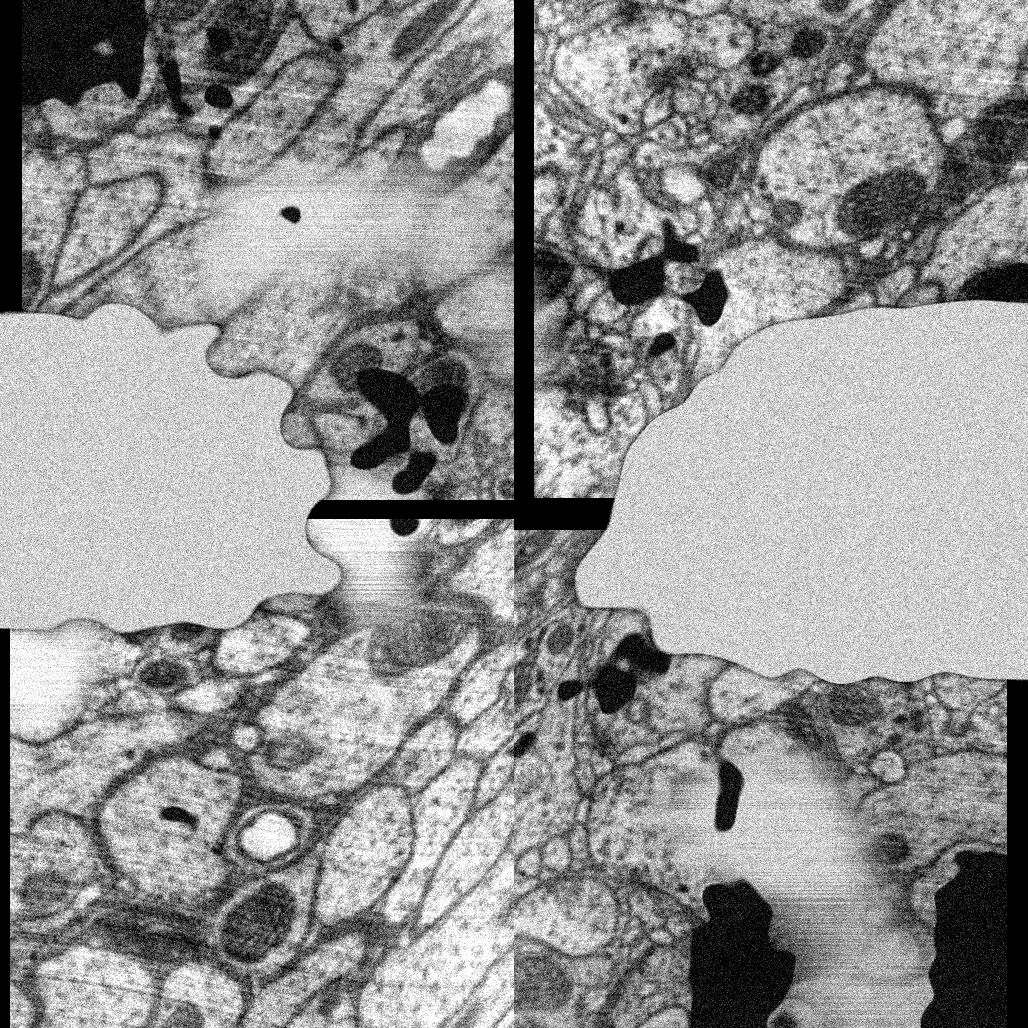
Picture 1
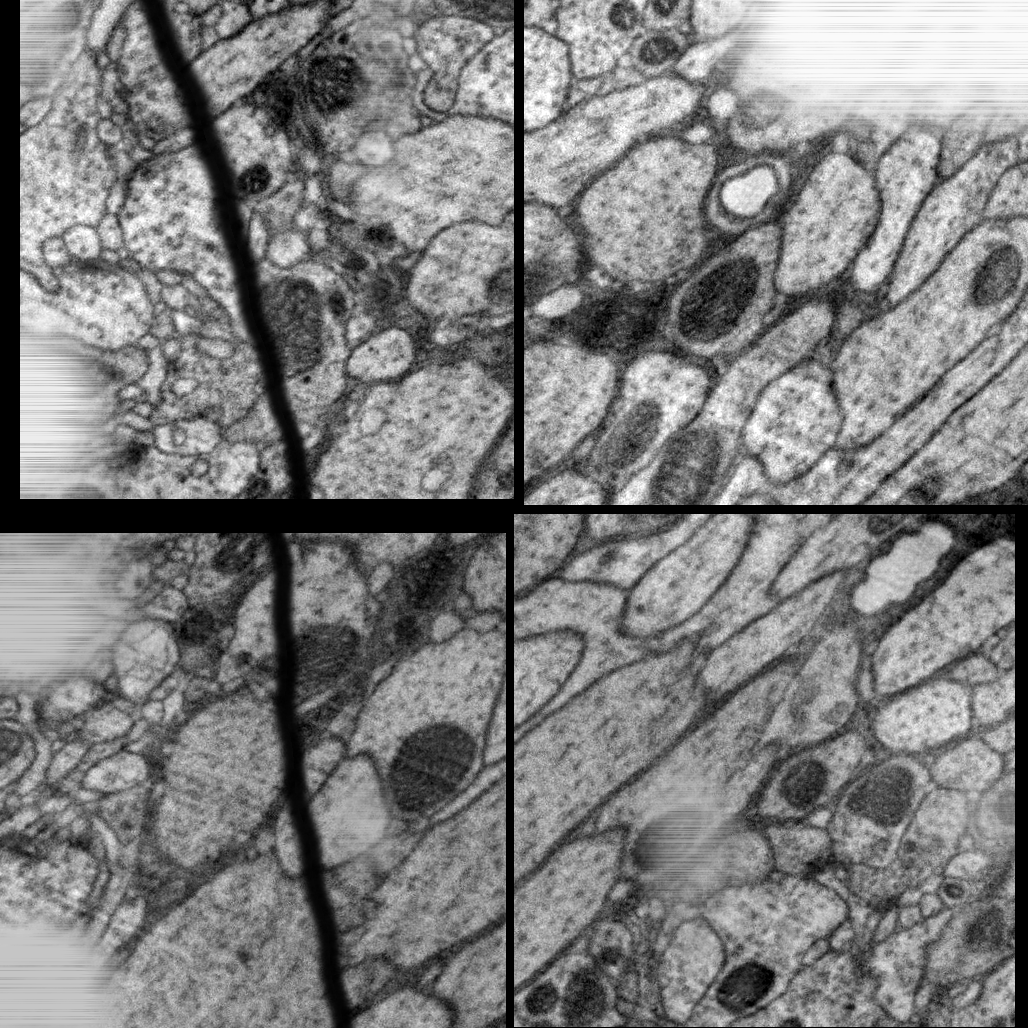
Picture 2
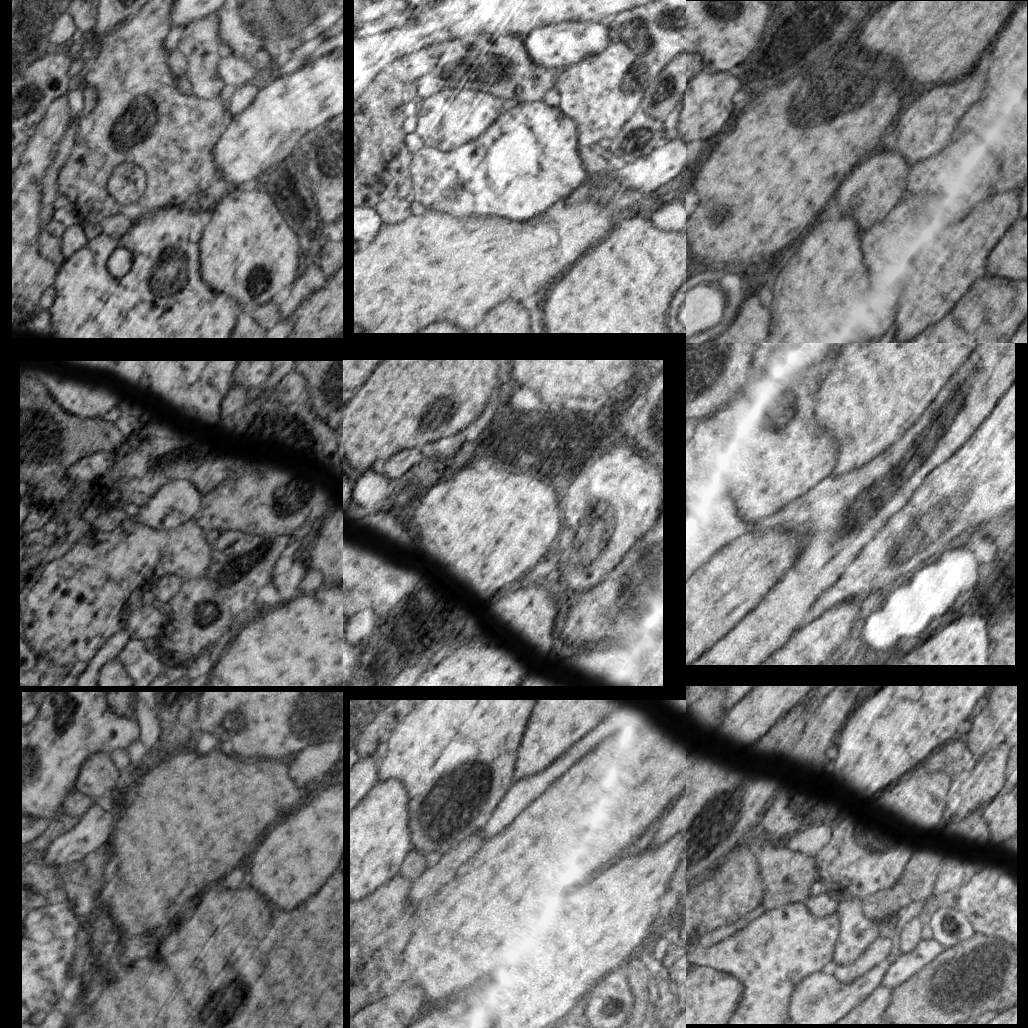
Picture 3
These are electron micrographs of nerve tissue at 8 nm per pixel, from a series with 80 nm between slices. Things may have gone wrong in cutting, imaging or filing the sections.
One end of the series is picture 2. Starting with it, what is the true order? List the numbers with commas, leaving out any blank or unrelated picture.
2, 1, 3

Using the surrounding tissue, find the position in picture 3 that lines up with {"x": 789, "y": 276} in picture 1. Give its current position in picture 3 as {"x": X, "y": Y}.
{"x": 241, "y": 784}

